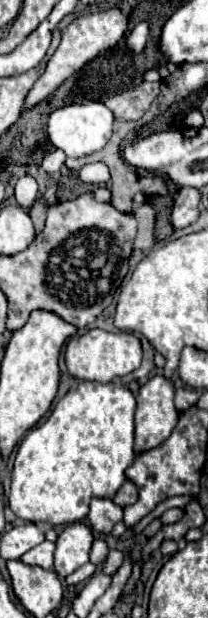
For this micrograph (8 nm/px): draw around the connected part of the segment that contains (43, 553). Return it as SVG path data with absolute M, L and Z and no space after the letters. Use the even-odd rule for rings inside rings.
M44 540L42 544L28 550L20 560L26 562L26 564L32 564L32 566L36 564L36 566L42 566L42 568L50 570L54 566L54 542Z

